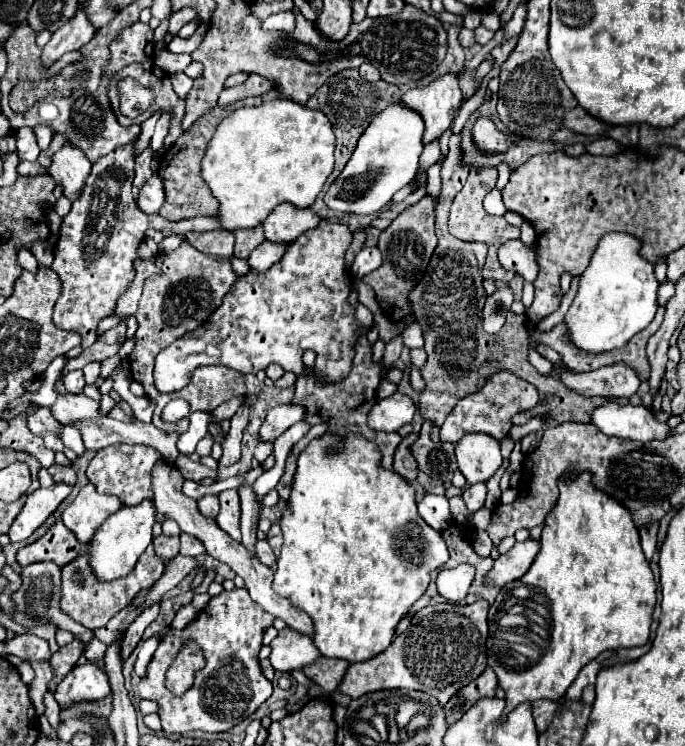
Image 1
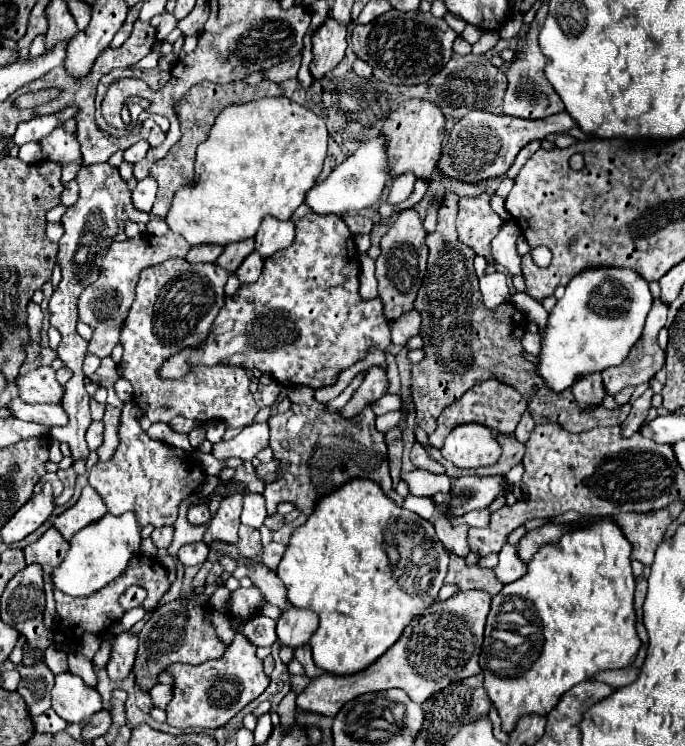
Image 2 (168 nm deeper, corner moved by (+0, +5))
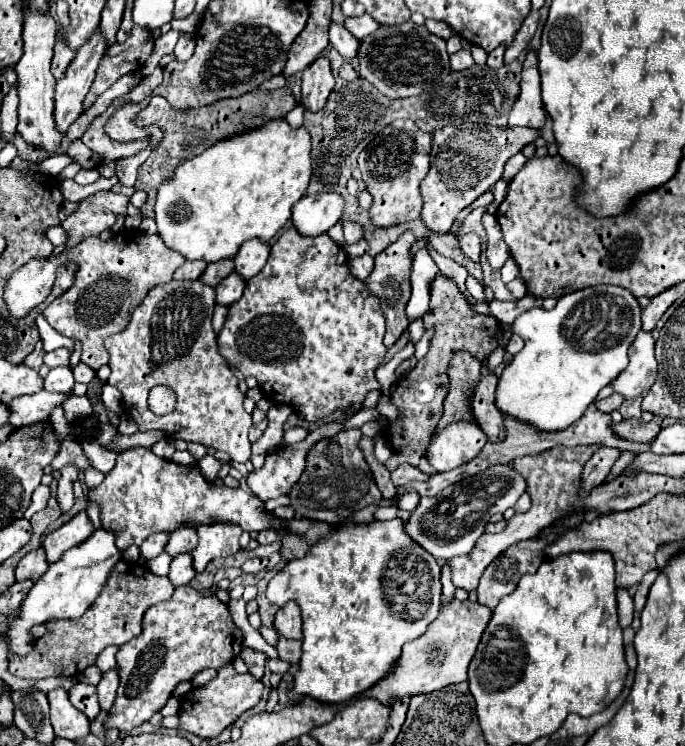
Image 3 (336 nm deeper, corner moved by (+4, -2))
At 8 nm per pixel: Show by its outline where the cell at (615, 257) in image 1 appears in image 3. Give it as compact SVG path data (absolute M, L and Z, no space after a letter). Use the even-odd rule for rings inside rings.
M593 286L561 296L553 310L523 312L511 330L525 340L525 348L505 366L495 404L539 432L551 432L583 416L599 390L627 368L627 350L641 330L641 306L627 288Z

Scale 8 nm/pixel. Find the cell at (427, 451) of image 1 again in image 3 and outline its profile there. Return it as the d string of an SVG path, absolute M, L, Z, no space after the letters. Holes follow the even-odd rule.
M401 464L397 466L393 472L391 472L391 480L395 482L395 486L403 486L407 482L413 482L413 480L421 480L425 482L429 478L429 474L423 474L419 468L411 466L411 464Z

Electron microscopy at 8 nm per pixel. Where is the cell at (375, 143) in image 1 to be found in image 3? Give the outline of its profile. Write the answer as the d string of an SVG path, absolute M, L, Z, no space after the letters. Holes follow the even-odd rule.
M339 192L311 194L293 206L291 220L303 236L319 236L343 218L343 208L345 198Z

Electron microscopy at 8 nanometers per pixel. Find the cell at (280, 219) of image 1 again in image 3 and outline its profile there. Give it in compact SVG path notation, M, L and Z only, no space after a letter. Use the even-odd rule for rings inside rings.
M259 238L243 242L241 250L235 256L235 272L245 276L245 280L253 278L265 266L265 260L269 258L269 248L271 244L261 242Z

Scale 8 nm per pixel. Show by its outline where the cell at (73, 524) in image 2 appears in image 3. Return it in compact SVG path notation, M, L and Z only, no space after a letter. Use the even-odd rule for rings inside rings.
M81 510L77 516L73 516L69 522L65 522L61 528L57 528L45 536L43 548L47 552L47 560L49 562L59 560L65 550L87 540L93 534L93 530L95 530L95 526L89 520L87 512Z

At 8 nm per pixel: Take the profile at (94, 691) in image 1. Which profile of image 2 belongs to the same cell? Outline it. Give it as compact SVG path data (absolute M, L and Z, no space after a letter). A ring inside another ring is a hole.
M59 673L51 693L53 711L67 723L83 723L101 711L101 695L95 689L85 689L85 683L71 673Z

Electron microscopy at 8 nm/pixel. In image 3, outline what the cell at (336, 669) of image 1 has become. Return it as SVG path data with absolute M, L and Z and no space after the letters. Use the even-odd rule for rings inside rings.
M279 638L279 644L277 644L277 652L279 652L279 658L289 662L291 666L297 666L299 664L299 658L301 658L301 640L289 640L289 638Z

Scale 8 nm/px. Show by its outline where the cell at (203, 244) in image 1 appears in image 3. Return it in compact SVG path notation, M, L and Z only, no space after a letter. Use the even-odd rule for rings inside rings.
M187 260L181 268L177 268L177 272L173 274L175 280L195 280L201 276L201 272L205 272L207 264L205 260Z

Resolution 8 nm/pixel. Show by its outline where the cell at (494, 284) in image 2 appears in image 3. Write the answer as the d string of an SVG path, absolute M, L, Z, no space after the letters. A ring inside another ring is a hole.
M467 276L467 290L469 290L469 294L473 296L473 298L477 298L477 300L481 300L481 302L485 302L487 300L487 296L485 296L485 286L483 284L479 284L473 276Z

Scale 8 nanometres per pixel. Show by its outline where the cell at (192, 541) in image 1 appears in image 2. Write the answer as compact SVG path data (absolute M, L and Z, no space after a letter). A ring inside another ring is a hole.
M203 541L189 543L179 549L179 561L183 565L201 565L201 563L205 563L207 555L209 555L209 547Z

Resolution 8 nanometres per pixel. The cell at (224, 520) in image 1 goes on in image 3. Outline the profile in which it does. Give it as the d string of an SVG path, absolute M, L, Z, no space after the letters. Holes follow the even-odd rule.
M201 524L197 532L199 544L191 552L197 572L203 572L205 566L217 556L231 556L239 552L239 536L243 530L237 528L237 524Z

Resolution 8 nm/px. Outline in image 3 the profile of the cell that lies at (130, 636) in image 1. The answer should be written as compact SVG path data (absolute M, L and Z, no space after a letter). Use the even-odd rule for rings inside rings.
M111 668L103 674L101 682L97 684L97 692L99 692L99 704L101 708L109 710L113 700L115 700L115 692L119 688L119 676L117 676L117 668Z

